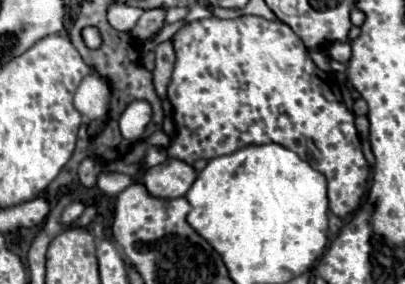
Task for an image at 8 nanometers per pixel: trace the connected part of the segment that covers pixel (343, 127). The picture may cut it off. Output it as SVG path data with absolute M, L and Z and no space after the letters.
M241 16L235 20L207 18L185 24L171 42L177 54L167 90L175 120L175 136L167 150L171 158L193 164L197 158L211 160L219 154L231 154L231 150L249 146L251 142L255 142L255 146L279 142L281 146L287 146L287 150L295 150L295 154L327 178L331 212L343 218L359 206L369 168L361 152L353 114L343 106L337 80L315 66L301 38L287 24L259 16Z

